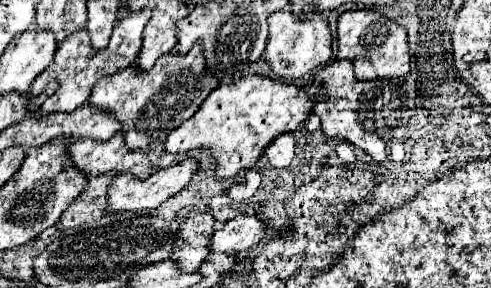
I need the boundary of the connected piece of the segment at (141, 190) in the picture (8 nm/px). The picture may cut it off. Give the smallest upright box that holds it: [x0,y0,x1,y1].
[106,158,198,212]

